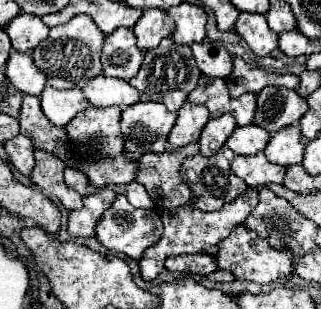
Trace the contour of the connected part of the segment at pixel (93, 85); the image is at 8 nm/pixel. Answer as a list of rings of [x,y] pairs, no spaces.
[[[97,75],[95,79],[91,79],[83,91],[93,107],[129,107],[139,101],[139,91],[135,91],[135,87],[131,87],[123,79],[105,75]]]

